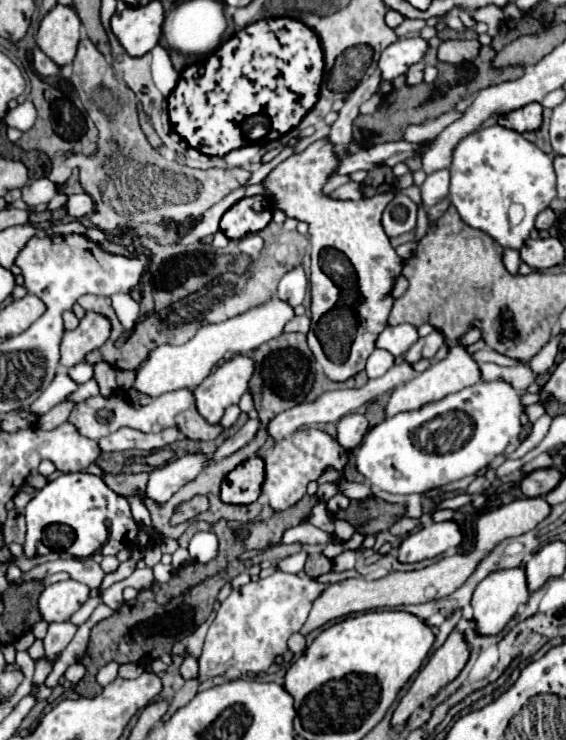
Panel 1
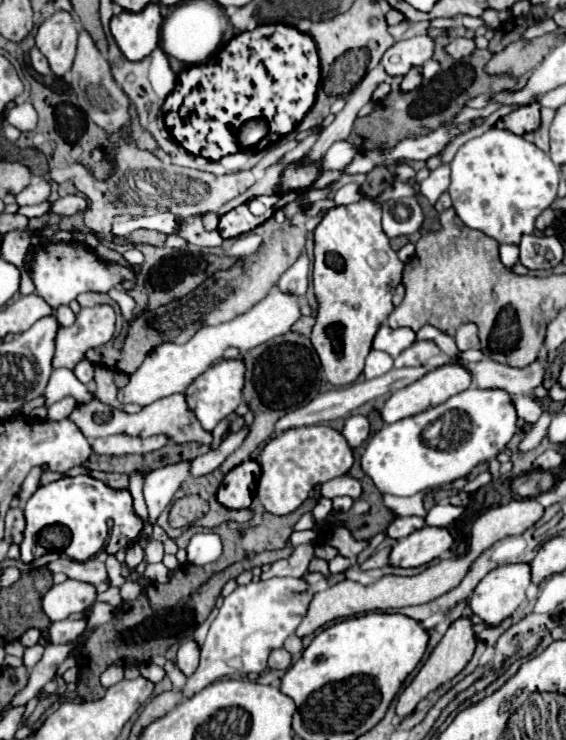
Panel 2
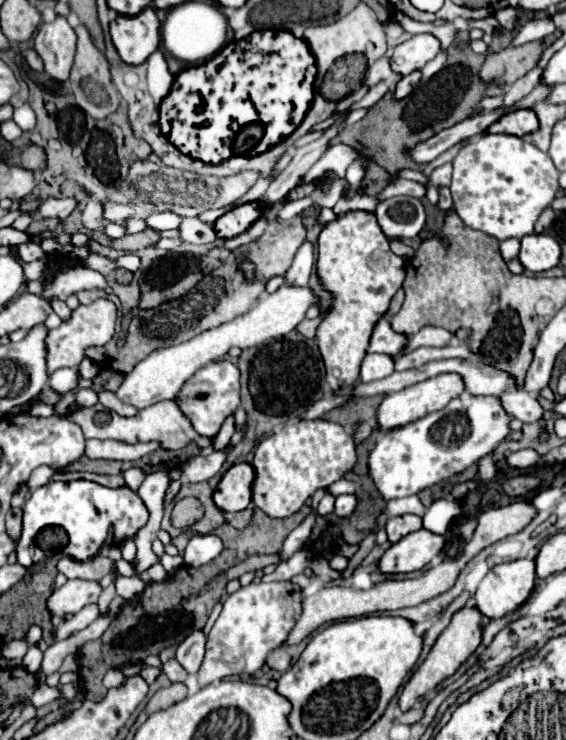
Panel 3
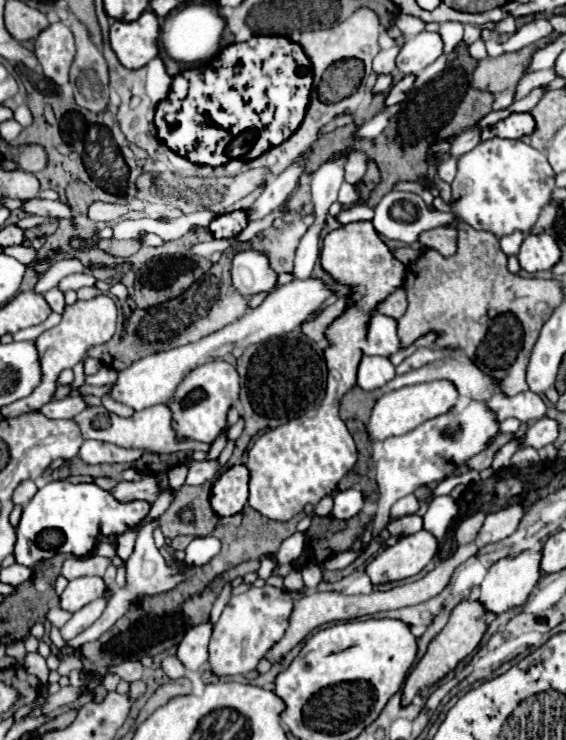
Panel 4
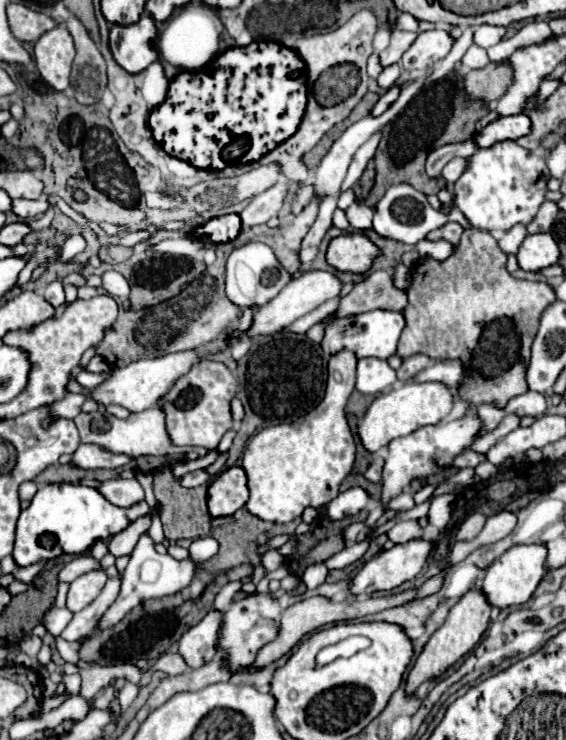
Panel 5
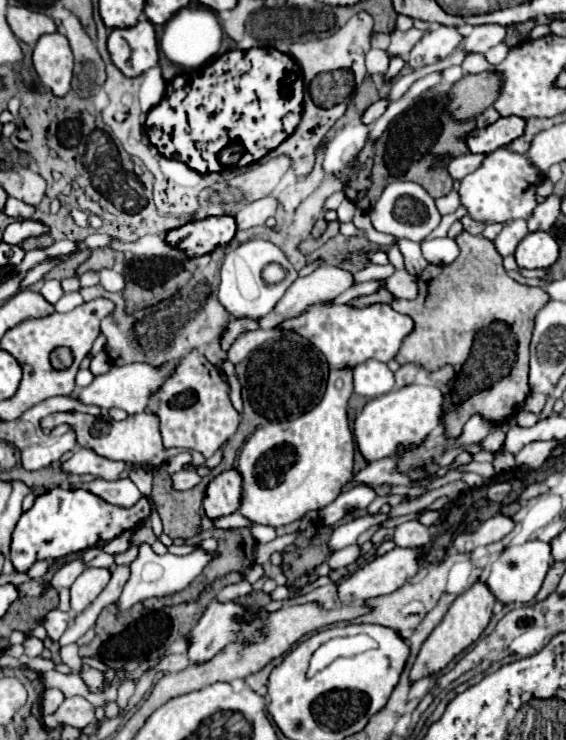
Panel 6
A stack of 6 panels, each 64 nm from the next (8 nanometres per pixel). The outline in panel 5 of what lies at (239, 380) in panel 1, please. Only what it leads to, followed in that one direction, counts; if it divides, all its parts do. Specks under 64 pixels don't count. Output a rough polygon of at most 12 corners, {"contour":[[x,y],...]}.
{"contour":[[202,360],[158,402],[178,446],[234,426],[232,370]]}

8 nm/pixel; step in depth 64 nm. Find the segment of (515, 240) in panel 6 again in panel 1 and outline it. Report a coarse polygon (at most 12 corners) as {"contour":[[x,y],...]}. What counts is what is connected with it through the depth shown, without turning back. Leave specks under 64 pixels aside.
{"contour":[[504,252],[504,266],[510,274],[518,274],[520,254]]}

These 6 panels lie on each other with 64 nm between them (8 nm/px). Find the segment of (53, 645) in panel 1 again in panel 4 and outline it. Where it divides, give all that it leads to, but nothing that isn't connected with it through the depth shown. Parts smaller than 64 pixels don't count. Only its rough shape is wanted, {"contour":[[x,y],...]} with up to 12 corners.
{"contour":[[106,598],[86,604],[74,612],[60,628],[62,638],[70,640],[102,614]]}

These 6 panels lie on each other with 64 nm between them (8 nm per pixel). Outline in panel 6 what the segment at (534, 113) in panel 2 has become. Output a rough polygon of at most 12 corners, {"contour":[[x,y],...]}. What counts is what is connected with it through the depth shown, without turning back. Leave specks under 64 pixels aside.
{"contour":[[498,118],[472,130],[466,138],[470,152],[488,154],[522,136],[526,120]]}

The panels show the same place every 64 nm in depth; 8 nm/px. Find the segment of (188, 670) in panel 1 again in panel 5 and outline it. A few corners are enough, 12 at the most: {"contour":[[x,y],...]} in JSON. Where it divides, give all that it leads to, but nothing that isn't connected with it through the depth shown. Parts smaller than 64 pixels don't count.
{"contour":[[210,610],[180,638],[190,668],[214,658],[222,614]]}

